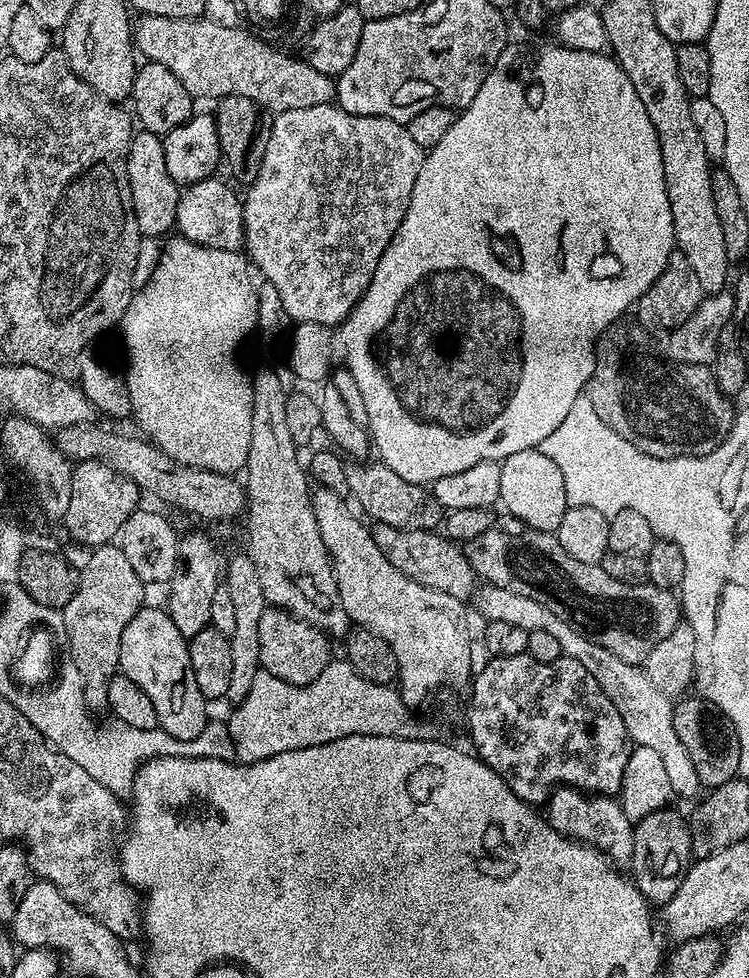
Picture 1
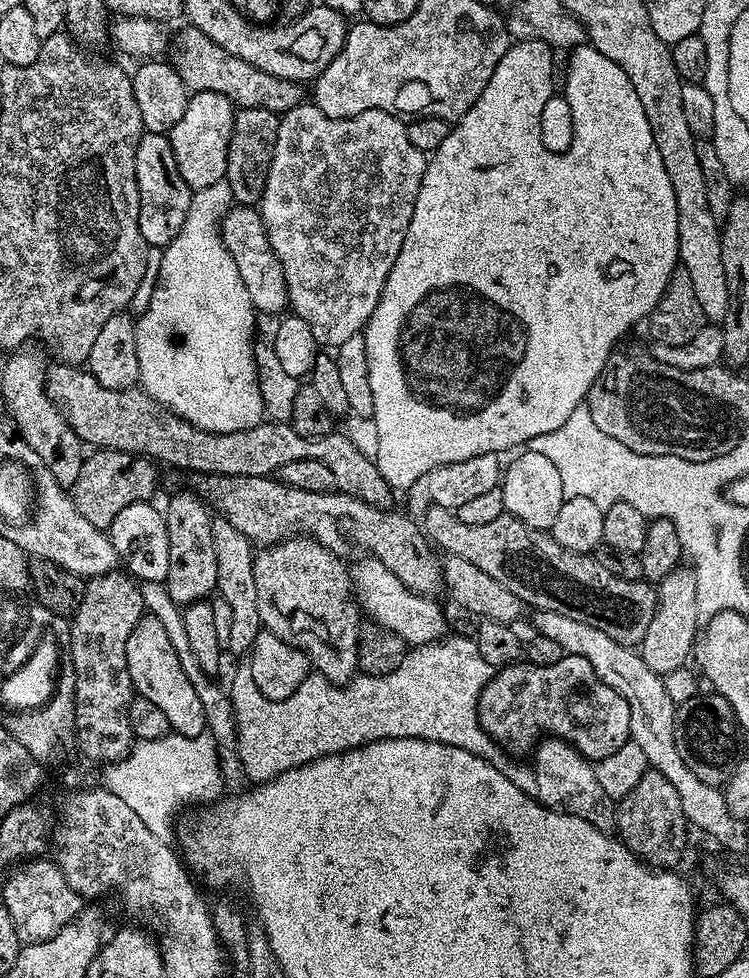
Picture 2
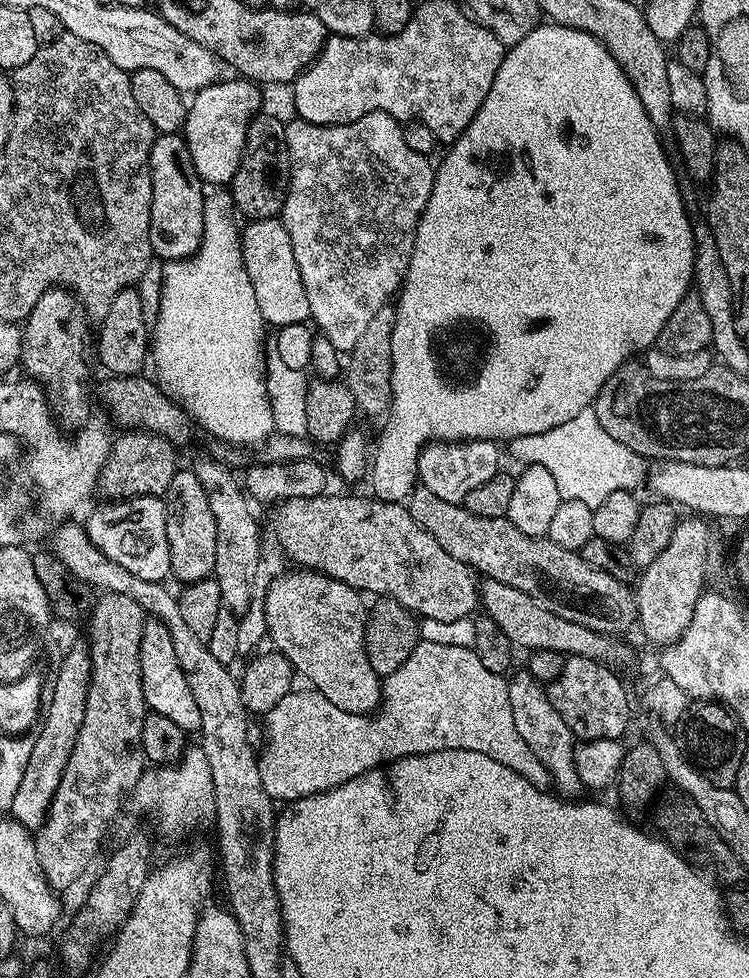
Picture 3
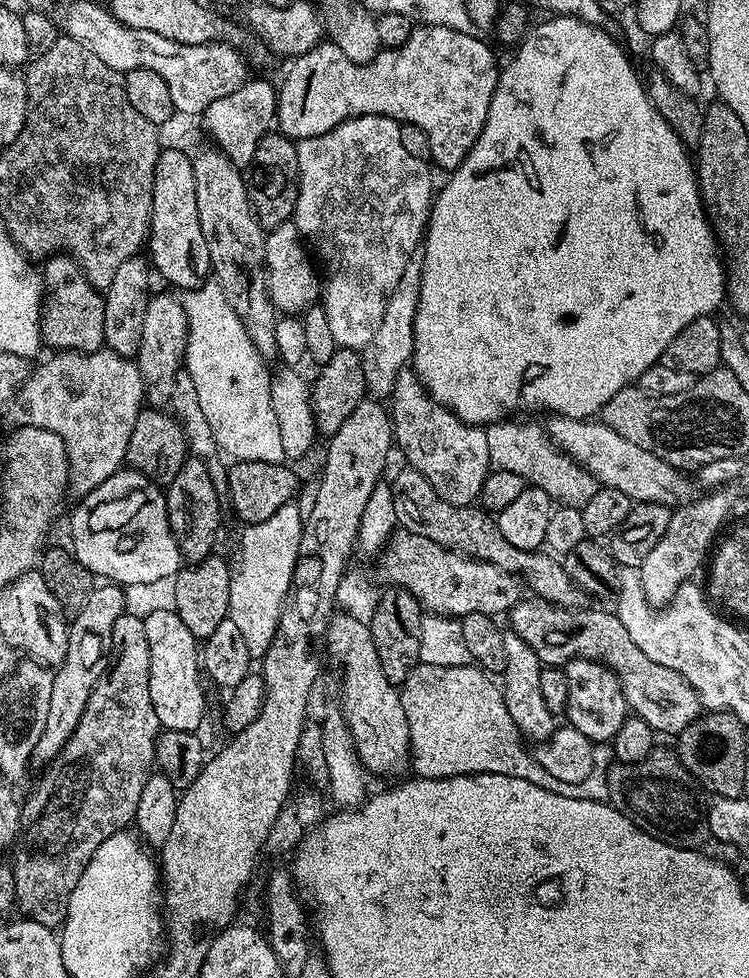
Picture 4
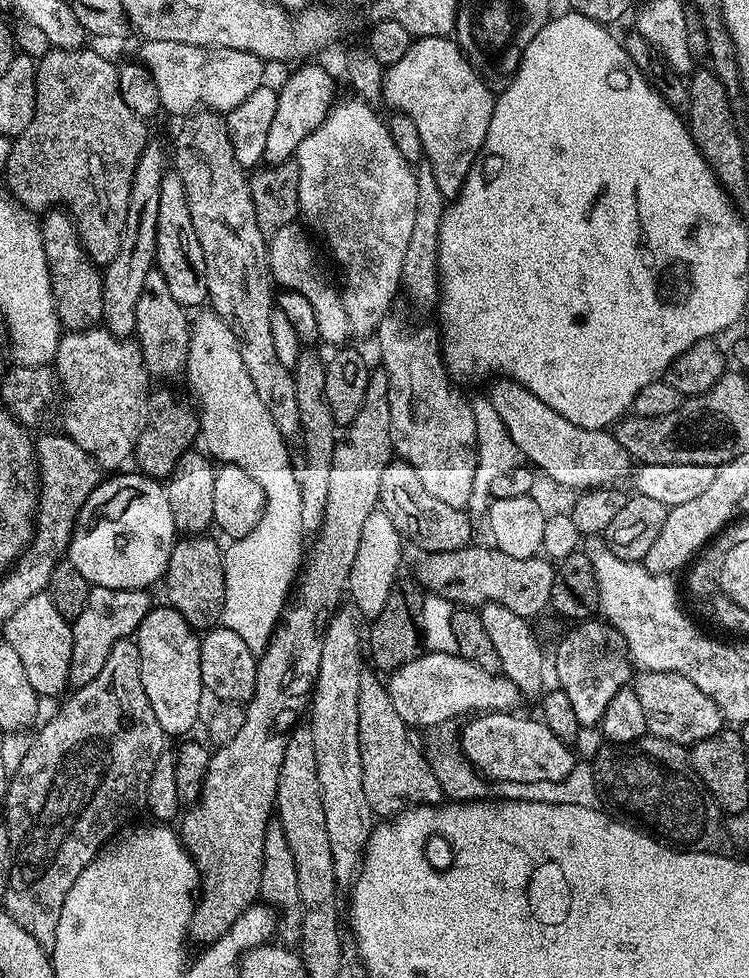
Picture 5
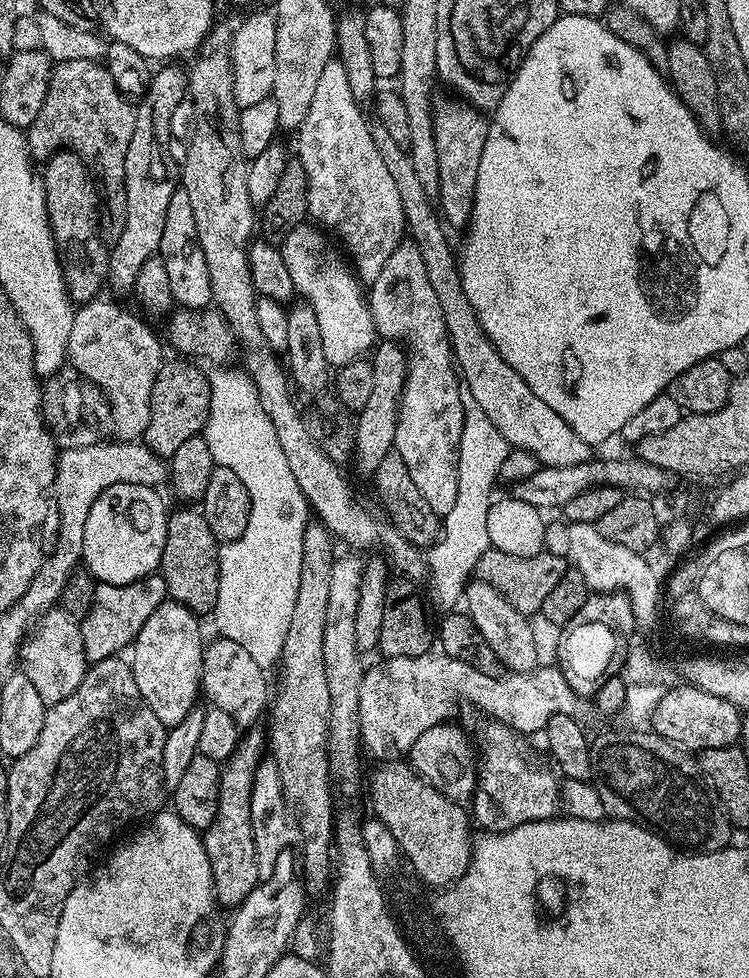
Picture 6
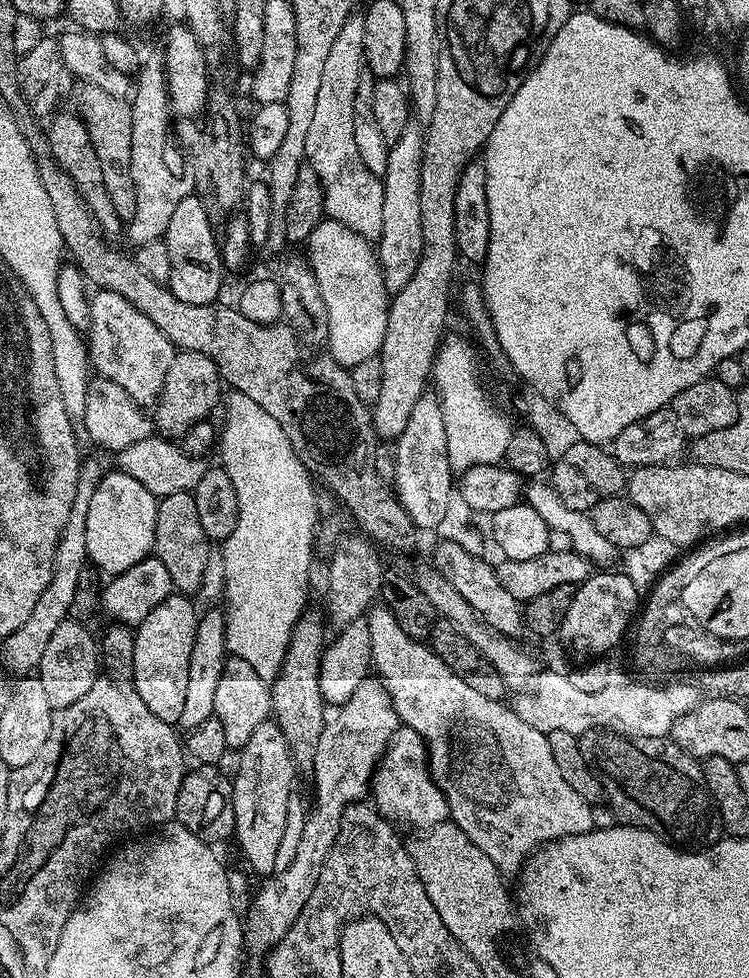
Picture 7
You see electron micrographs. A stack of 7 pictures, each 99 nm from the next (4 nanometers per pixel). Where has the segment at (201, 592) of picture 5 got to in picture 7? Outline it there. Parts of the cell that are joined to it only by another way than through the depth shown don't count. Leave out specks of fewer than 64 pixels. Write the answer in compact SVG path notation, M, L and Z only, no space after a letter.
M179 492L159 497L154 522L154 555L166 566L173 589L180 594L193 594L200 588L208 572L208 547L210 541L198 518L198 506L192 492Z

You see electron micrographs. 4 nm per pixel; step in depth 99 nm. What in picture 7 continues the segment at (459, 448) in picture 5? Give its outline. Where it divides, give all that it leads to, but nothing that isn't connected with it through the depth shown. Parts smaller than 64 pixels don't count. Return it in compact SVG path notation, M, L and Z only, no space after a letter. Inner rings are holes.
M410 122L398 138L388 149L388 165L382 177L384 185L384 201L382 202L382 231L378 241L378 255L380 268L384 271L384 284L389 293L400 292L410 278L414 278L414 272L418 270L418 262L424 256L424 239L422 238L422 214L420 213L420 159L424 156L425 137L419 123ZM425 394L418 398L406 430L394 441L394 463L394 495L406 514L410 514L417 529L439 529L446 510L454 503L454 473L446 450L446 422L442 418L439 395Z

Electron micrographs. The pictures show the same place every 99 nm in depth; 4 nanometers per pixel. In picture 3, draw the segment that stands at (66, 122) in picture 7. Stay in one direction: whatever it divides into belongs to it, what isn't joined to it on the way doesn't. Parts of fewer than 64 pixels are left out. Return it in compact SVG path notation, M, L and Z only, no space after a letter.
M67 288L46 290L34 302L34 310L30 310L22 324L19 367L25 368L28 371L25 373L43 387L55 419L61 425L79 425L88 412L84 383L88 380L88 352L90 356L94 344L94 332L88 329L88 324L90 317L84 305Z

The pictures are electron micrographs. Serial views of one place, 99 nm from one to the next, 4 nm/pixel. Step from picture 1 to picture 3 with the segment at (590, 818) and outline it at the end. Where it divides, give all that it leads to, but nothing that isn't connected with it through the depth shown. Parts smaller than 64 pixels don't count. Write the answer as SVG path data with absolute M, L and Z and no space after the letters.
M526 670L515 672L513 671L507 677L507 682L508 693L510 694L510 710L514 714L514 726L517 728L518 734L522 734L526 746L530 746L530 750L534 750L534 754L538 754L538 762L542 762L542 766L546 766L552 779L551 787L561 797L579 797L576 795L579 792L583 793L585 787L578 778L578 770L574 762L578 743L576 737L573 736L570 726L566 726L566 722L562 722L562 714L558 714L558 710L554 710L548 697L547 687L535 680Z

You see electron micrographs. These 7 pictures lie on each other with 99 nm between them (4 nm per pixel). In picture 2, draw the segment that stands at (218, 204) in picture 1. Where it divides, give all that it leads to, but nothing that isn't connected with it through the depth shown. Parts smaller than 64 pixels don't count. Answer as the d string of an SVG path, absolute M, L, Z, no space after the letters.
M233 206L222 217L222 235L224 245L234 258L238 270L242 274L242 282L246 282L246 290L250 290L252 304L257 313L266 315L280 314L289 307L286 278L274 250L270 246L270 238L266 234L266 226L262 222L259 211L252 206Z

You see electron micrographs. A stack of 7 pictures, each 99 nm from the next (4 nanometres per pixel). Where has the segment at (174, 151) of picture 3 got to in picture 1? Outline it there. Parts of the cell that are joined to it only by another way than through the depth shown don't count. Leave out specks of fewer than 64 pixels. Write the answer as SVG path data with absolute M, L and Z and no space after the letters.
M140 130L133 135L126 174L130 178L130 198L141 237L160 236L168 231L171 233L176 222L182 188L174 182L174 178L170 178L170 170L166 170L164 141L157 133Z

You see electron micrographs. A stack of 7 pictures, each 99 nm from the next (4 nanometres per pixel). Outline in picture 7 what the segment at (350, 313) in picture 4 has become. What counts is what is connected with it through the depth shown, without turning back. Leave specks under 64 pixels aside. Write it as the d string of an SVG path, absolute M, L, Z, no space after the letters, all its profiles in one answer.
M353 14L348 17L330 54L326 54L326 66L322 66L322 82L318 85L318 98L314 105L314 119L306 134L306 163L318 174L324 191L324 211L327 219L337 220L370 242L379 241L382 231L382 202L384 185L358 158L358 146L354 146L354 94L358 78L365 71L364 18Z

